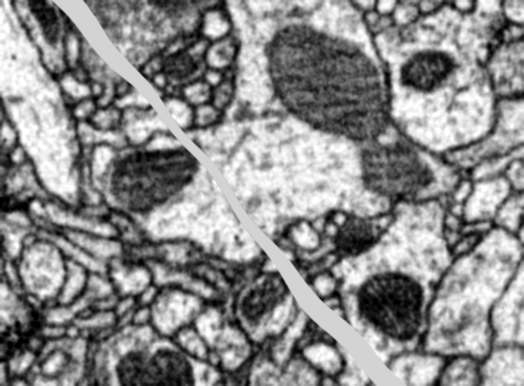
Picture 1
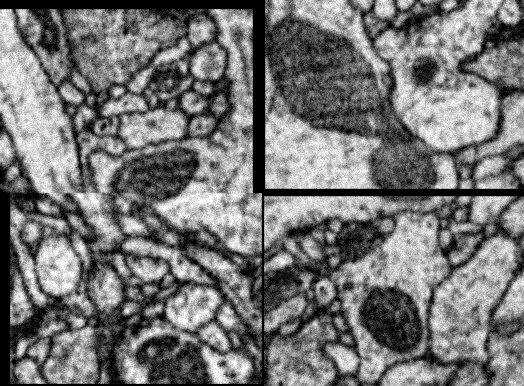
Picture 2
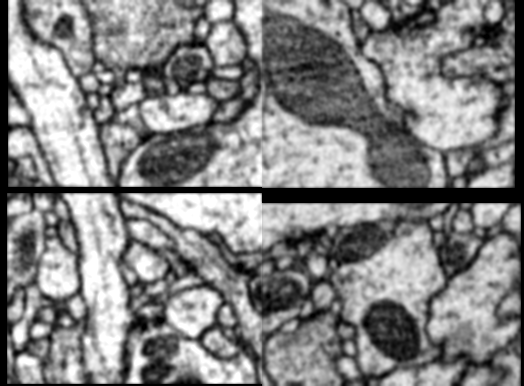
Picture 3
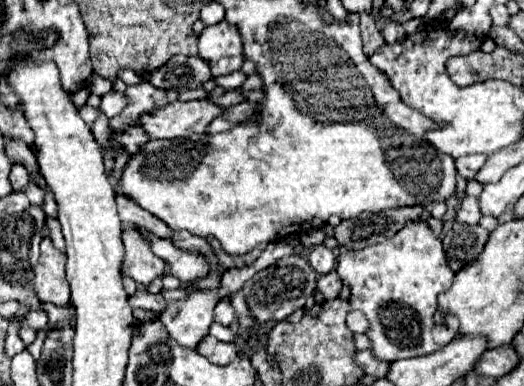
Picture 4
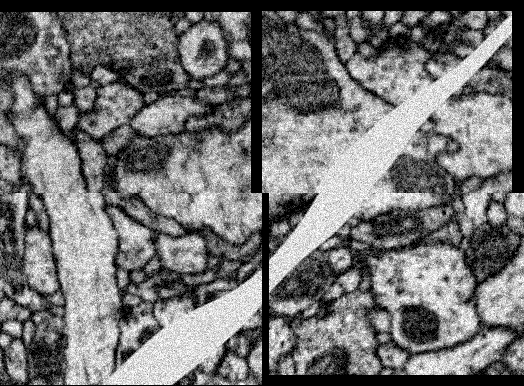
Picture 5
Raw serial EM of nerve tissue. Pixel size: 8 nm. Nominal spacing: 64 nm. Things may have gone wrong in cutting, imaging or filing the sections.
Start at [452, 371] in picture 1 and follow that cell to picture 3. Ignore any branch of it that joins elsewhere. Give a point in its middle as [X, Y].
[481, 377]

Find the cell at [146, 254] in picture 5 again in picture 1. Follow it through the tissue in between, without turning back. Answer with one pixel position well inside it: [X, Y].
[131, 279]

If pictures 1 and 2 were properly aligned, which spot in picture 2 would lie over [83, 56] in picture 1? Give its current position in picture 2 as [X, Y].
[79, 58]

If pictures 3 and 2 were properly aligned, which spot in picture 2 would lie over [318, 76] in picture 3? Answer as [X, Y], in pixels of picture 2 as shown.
[330, 77]

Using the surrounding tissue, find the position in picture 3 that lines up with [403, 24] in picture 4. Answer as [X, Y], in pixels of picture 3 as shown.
[393, 18]

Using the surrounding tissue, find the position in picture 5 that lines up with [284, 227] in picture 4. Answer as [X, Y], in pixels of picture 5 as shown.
[280, 204]

